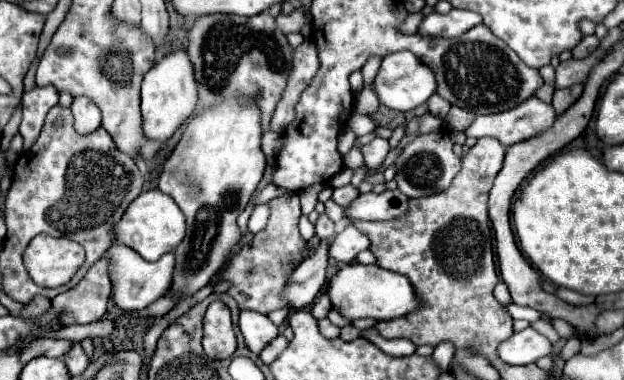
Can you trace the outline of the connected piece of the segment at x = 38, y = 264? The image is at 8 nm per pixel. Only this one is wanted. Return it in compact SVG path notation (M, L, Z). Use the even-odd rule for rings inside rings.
M36 235L24 251L24 265L30 277L42 287L68 283L84 263L82 245L52 235Z

